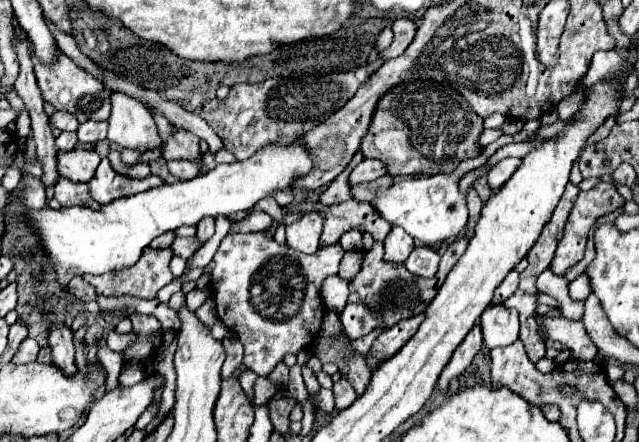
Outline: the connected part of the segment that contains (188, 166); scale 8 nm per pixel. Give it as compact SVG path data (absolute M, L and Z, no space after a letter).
M168 161L168 169L174 177L178 177L180 181L186 179L194 179L200 173L198 163L190 163L190 161Z

